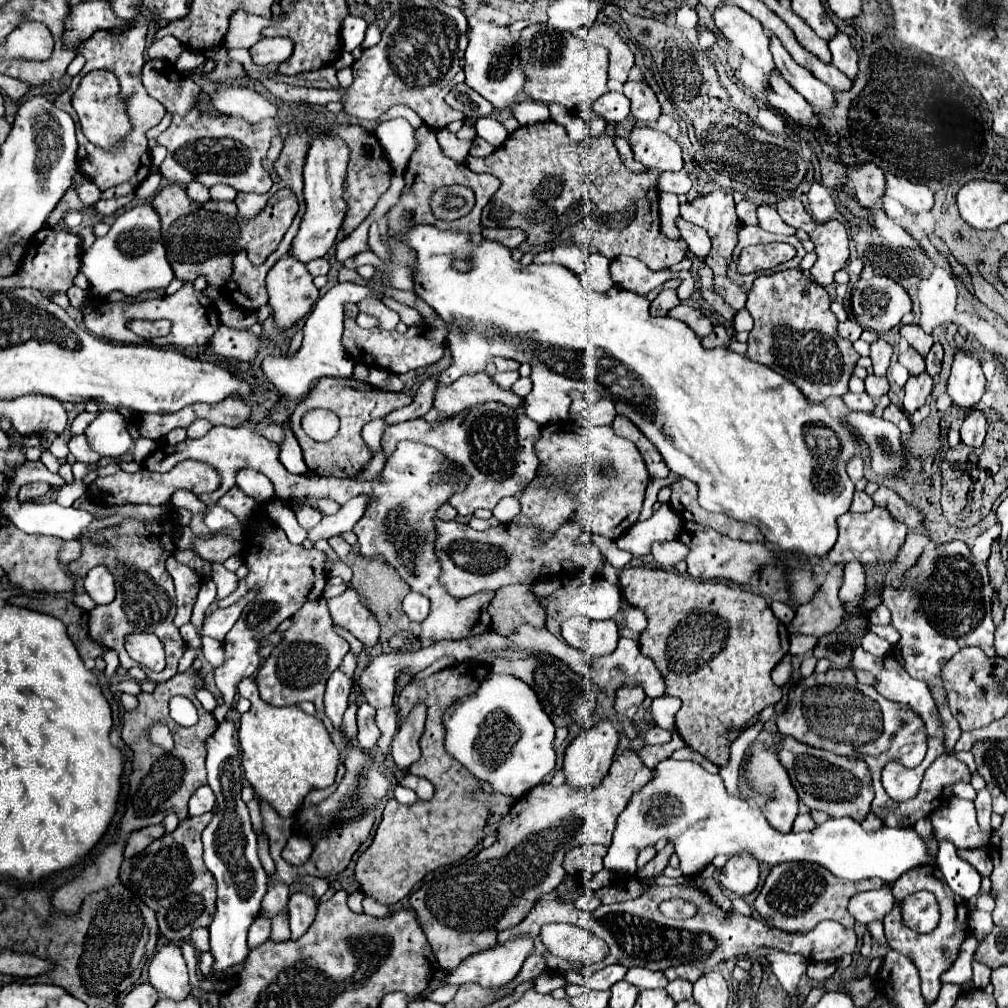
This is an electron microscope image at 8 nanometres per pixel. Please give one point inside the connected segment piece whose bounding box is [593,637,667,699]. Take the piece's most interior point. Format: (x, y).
(631, 668)

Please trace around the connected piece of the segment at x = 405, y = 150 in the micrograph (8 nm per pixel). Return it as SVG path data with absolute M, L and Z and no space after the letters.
M391 119L375 129L375 137L383 147L383 153L391 163L393 173L401 175L409 165L413 151L419 143L415 129L405 119Z

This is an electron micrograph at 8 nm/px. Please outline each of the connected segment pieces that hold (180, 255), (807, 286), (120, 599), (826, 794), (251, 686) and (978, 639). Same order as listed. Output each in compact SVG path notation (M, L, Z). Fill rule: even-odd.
M167 185L153 197L153 209L157 211L157 215L161 219L161 235L165 237L163 245L167 249L167 259L173 267L175 277L181 281L193 281L199 275L205 275L209 285L223 289L223 285L229 281L229 277L233 273L233 257L239 251L249 253L253 263L261 263L279 245L281 237L285 235L285 231L289 229L289 225L297 213L297 199L289 189L279 189L255 217L247 219L237 213L237 207L233 201L213 201L211 199L207 203L197 203L187 197L187 193L181 185Z
M799 269L761 275L753 283L745 307L755 321L747 341L749 359L793 381L813 403L847 393L847 383L859 361L859 353L853 349L851 341L839 337L829 293L821 285L805 277Z
M123 521L121 525L117 527L109 527L105 529L101 535L83 535L79 539L85 547L83 555L73 561L73 563L67 564L68 570L78 578L85 578L87 572L96 566L96 563L103 563L103 565L109 565L109 569L113 571L113 575L117 577L115 579L115 587L117 587L117 599L111 601L109 605L105 605L105 611L91 611L91 639L103 647L109 647L113 651L117 651L119 655L119 661L123 661L123 667L129 669L131 661L129 661L129 655L125 655L125 637L131 633L131 631L139 631L139 629L151 629L151 633L157 633L157 637L161 639L163 647L165 647L165 653L167 653L167 667L161 671L161 673L155 673L155 671L149 671L149 679L155 681L155 683L163 683L163 681L169 681L175 673L177 673L177 663L183 655L183 651L187 649L179 629L173 625L173 619L175 619L175 589L173 589L173 579L171 575L167 573L165 569L165 559L173 553L173 523L171 521L155 521L155 523L141 523L141 521ZM105 627L111 627L111 631L105 631Z
M793 737L781 739L779 759L789 773L799 799L809 809L821 809L831 817L851 817L855 821L861 821L869 813L873 801L873 785L869 767L863 759L835 755L831 751L795 741Z
M245 679L237 687L239 695L251 701L251 709L241 715L239 725L239 743L243 749L241 761L245 777L255 789L255 795L269 803L277 815L293 817L305 795L315 789L323 789L335 783L339 749L327 735L325 725L301 711L299 707L271 707L259 699L255 679Z
M949 541L949 543L939 543L921 553L917 563L905 571L903 575L903 587L895 589L885 585L881 591L883 605L891 611L891 625L899 631L901 639L893 647L893 657L911 673L911 677L925 681L927 685L935 685L935 691L939 699L945 699L945 691L941 685L941 667L943 663L953 657L959 649L963 647L981 647L985 655L997 657L995 645L993 645L993 633L995 625L991 619L991 595L993 589L989 585L989 575L987 575L987 565L975 559L969 551L969 547L963 541Z

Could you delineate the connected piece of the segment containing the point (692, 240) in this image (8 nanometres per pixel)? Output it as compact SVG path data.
M681 217L677 219L677 227L681 231L681 239L685 239L689 245L689 253L695 255L697 259L705 261L705 255L709 255L709 251L711 251L711 239L709 239L707 231L701 227L695 227L693 223L689 223Z

